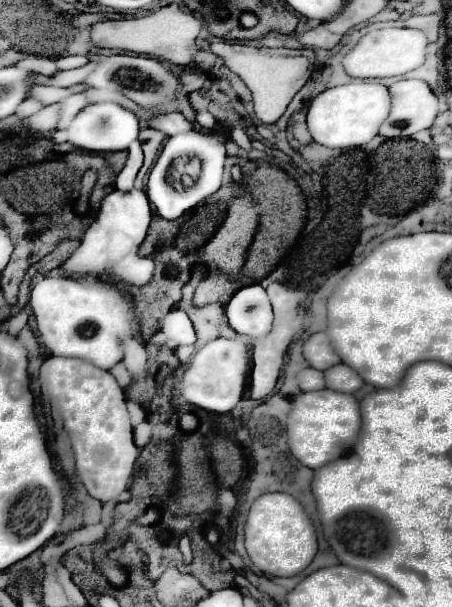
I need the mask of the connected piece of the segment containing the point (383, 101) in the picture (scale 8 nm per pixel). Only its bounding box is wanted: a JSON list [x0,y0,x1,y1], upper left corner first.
[307,80,391,148]

